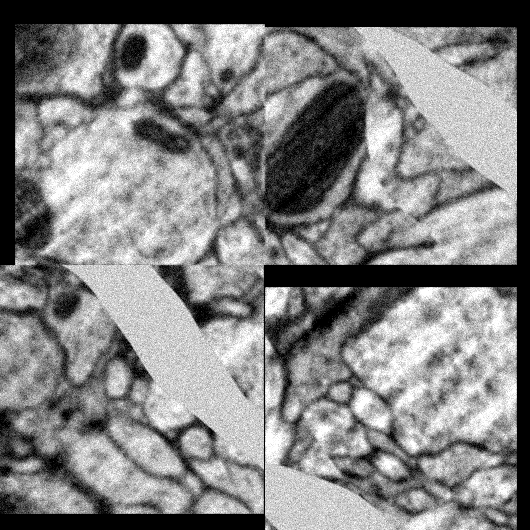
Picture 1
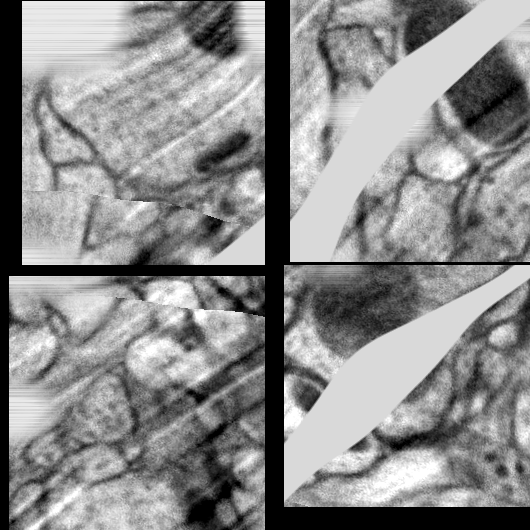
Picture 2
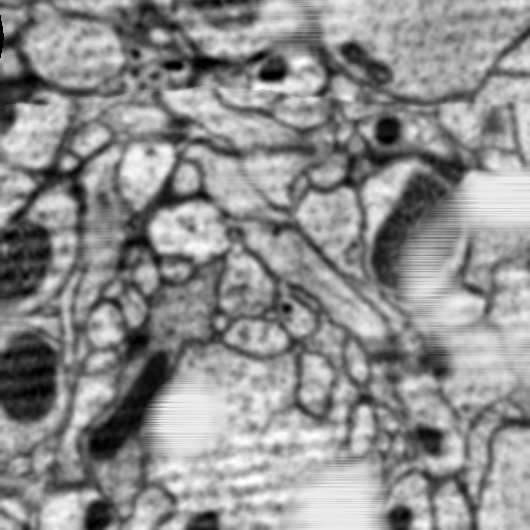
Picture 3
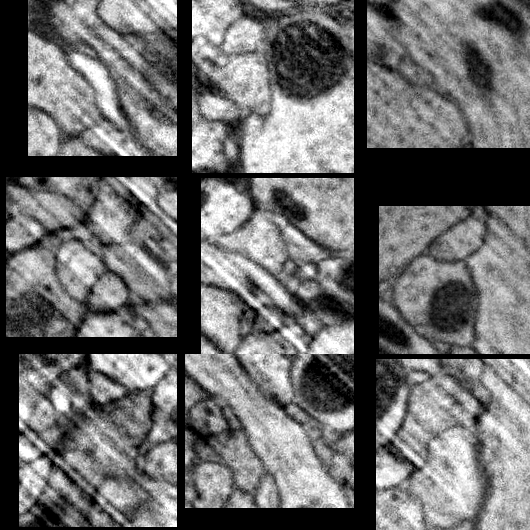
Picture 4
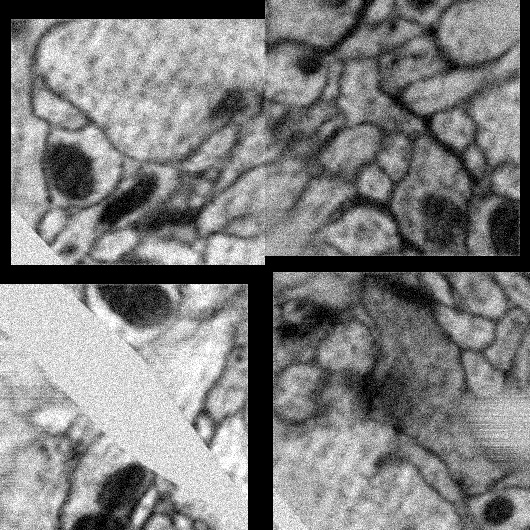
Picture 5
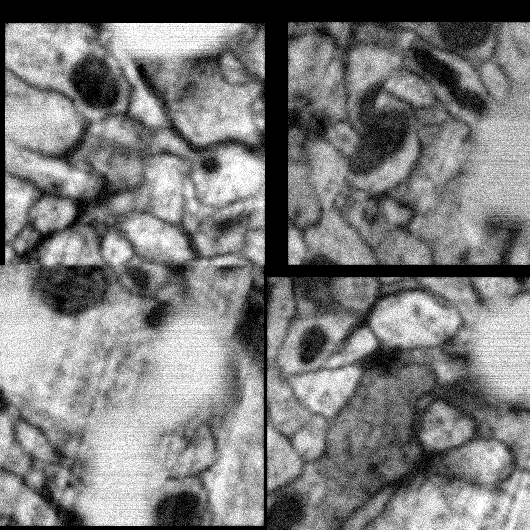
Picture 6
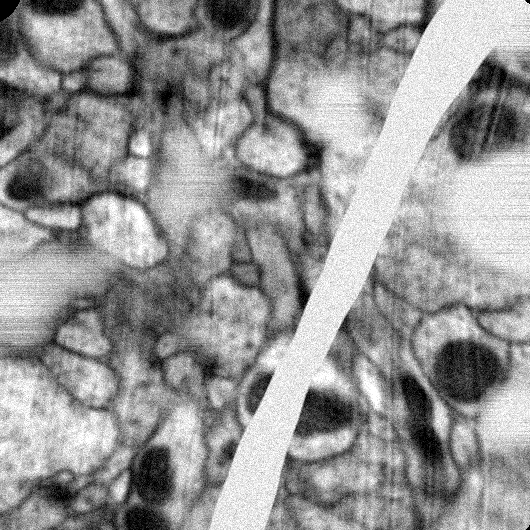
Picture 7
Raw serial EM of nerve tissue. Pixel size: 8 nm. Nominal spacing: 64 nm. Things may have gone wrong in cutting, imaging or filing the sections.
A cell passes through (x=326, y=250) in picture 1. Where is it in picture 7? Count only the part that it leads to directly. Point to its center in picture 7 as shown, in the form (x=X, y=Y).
(x=371, y=466)

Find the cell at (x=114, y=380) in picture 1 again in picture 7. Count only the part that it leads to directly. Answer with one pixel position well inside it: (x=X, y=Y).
(x=107, y=75)

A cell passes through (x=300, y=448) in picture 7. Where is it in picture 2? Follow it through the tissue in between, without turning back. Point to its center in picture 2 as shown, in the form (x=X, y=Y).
(x=489, y=86)

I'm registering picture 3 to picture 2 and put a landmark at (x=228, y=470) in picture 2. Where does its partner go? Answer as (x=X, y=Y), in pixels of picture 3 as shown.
(x=128, y=333)

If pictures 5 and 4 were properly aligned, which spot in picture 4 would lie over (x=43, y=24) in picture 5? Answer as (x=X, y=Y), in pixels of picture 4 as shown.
(x=457, y=92)

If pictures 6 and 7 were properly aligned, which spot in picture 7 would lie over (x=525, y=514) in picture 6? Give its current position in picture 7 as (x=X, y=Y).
(x=86, y=446)

